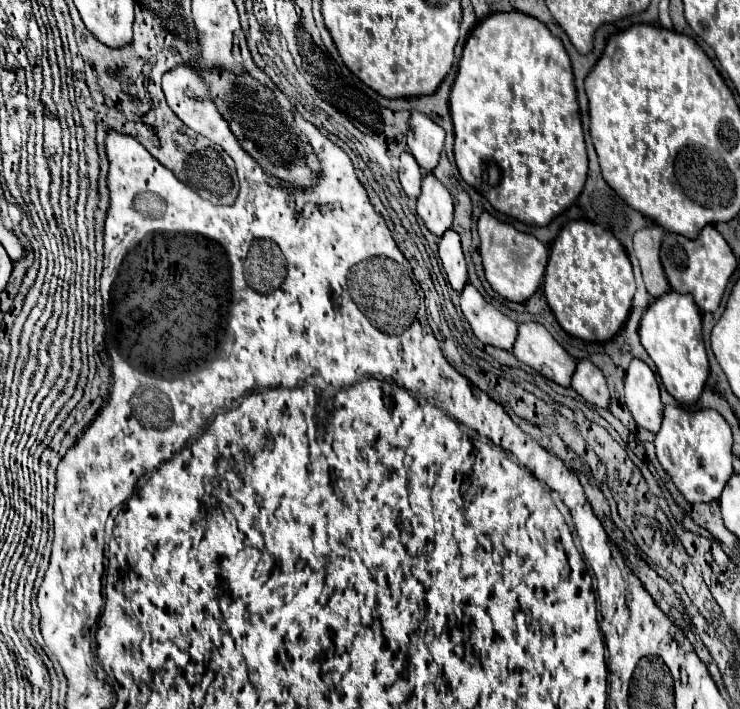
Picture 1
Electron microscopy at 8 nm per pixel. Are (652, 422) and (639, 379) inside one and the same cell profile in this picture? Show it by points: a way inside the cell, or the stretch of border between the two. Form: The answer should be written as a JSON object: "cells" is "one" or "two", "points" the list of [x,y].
{"cells":"one","points":[[643,401]]}

